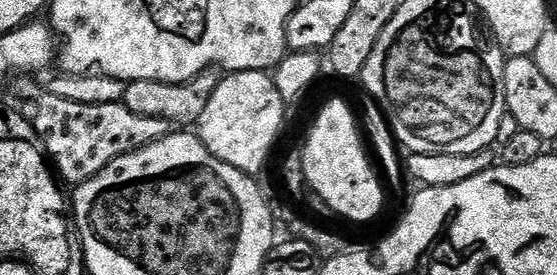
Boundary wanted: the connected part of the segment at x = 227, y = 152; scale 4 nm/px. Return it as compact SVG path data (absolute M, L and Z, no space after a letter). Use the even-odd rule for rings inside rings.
M231 72L219 82L219 86L215 86L215 94L211 94L211 102L207 102L207 110L203 110L203 118L195 126L195 132L200 136L203 146L215 154L215 158L257 178L277 144L277 135L285 124L285 108L287 102L279 94L269 72Z

